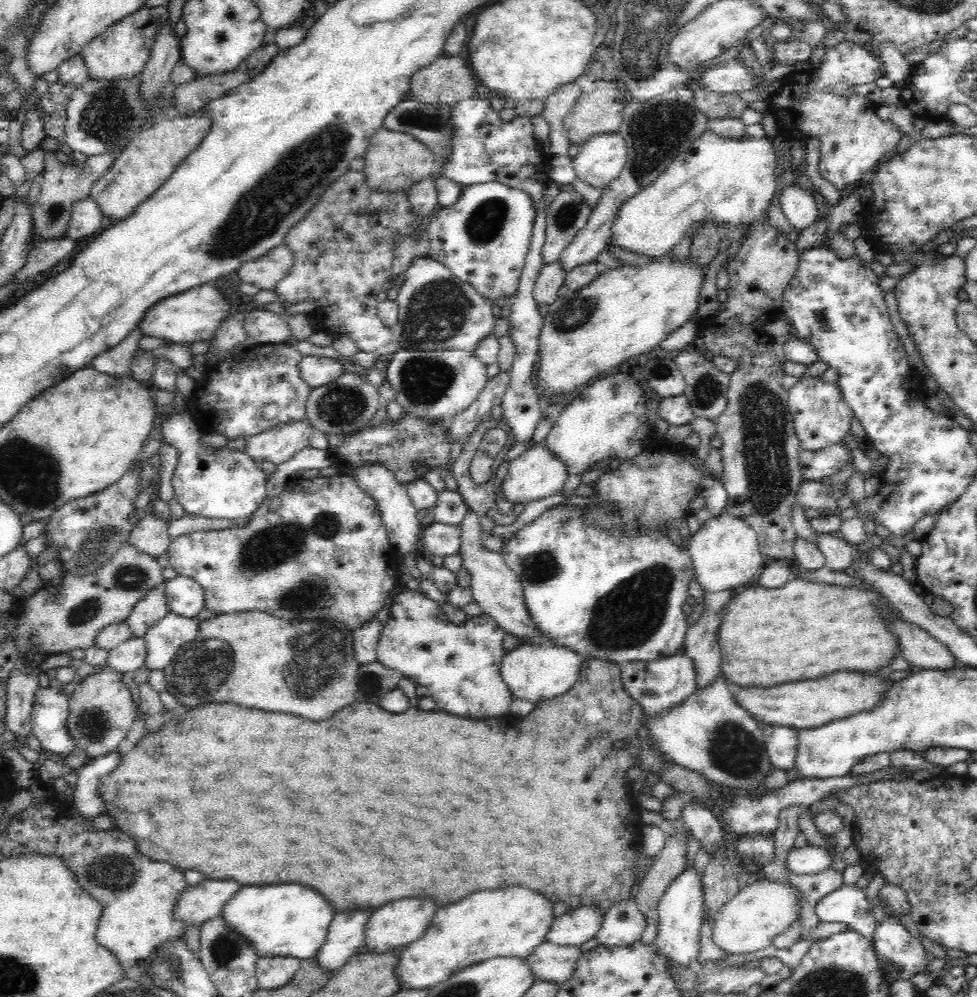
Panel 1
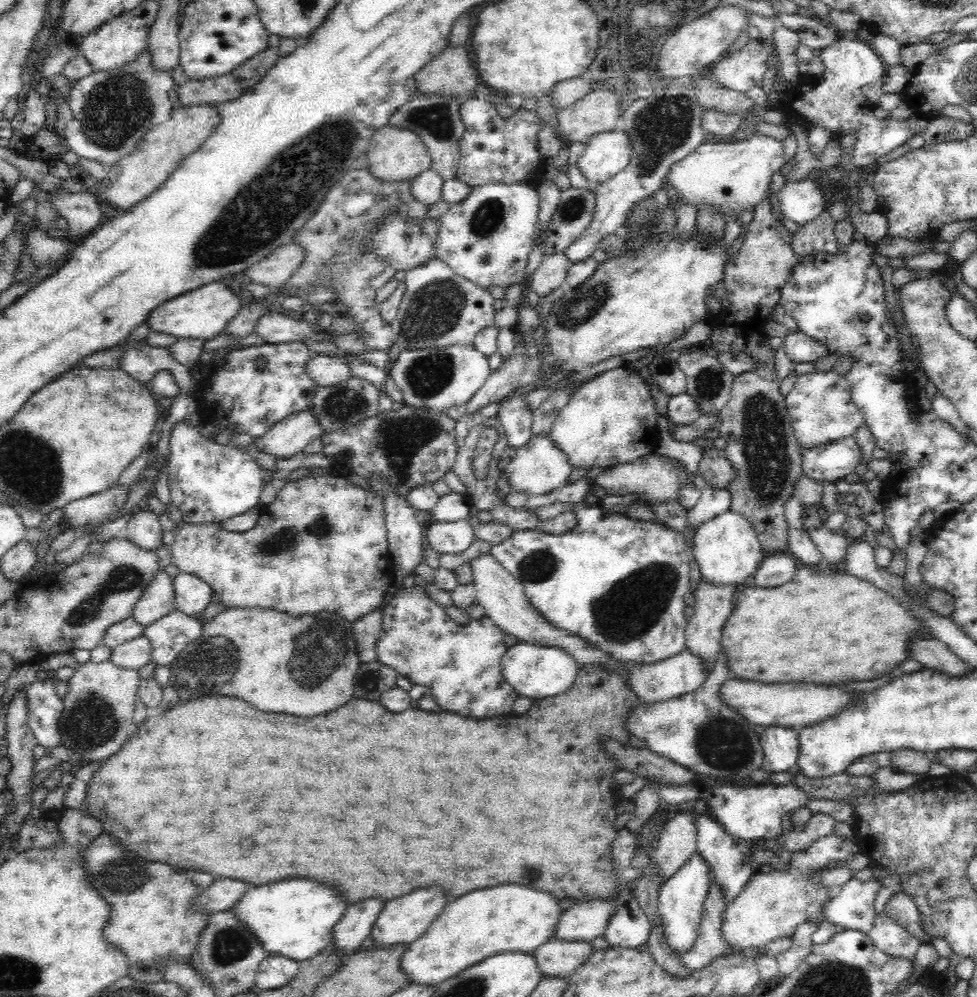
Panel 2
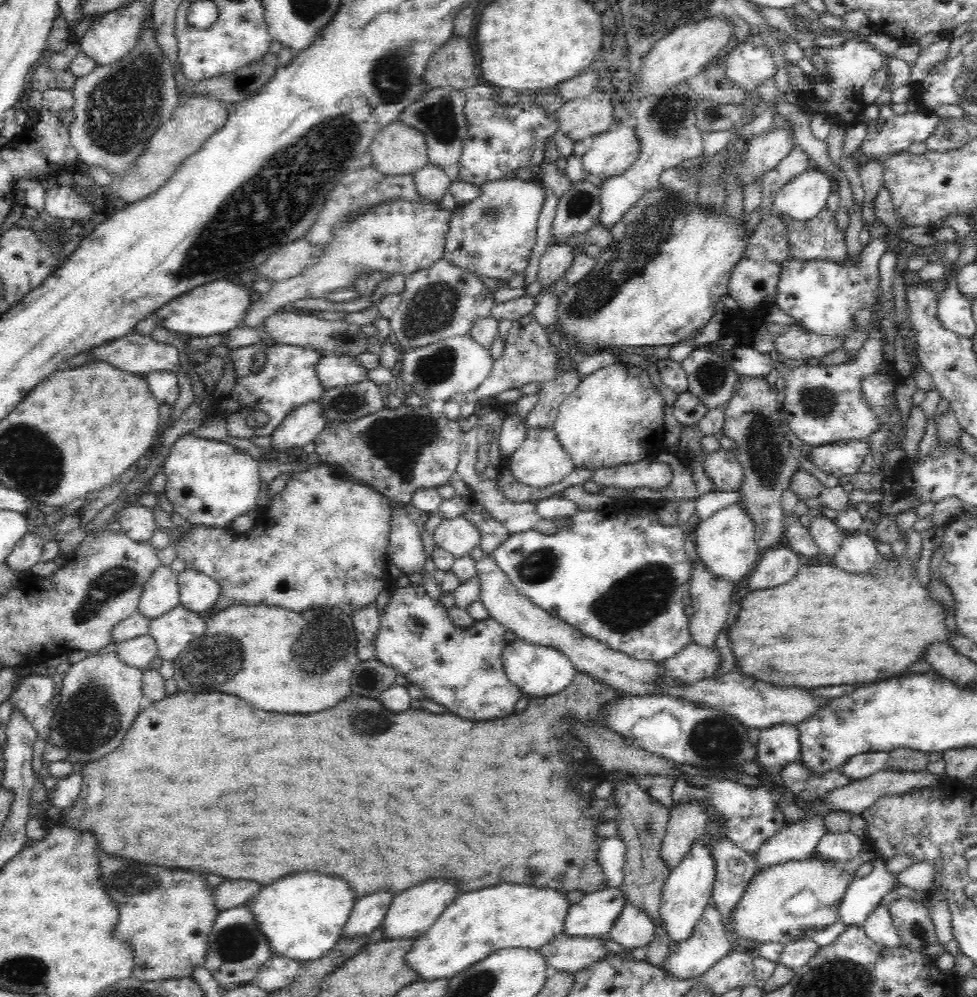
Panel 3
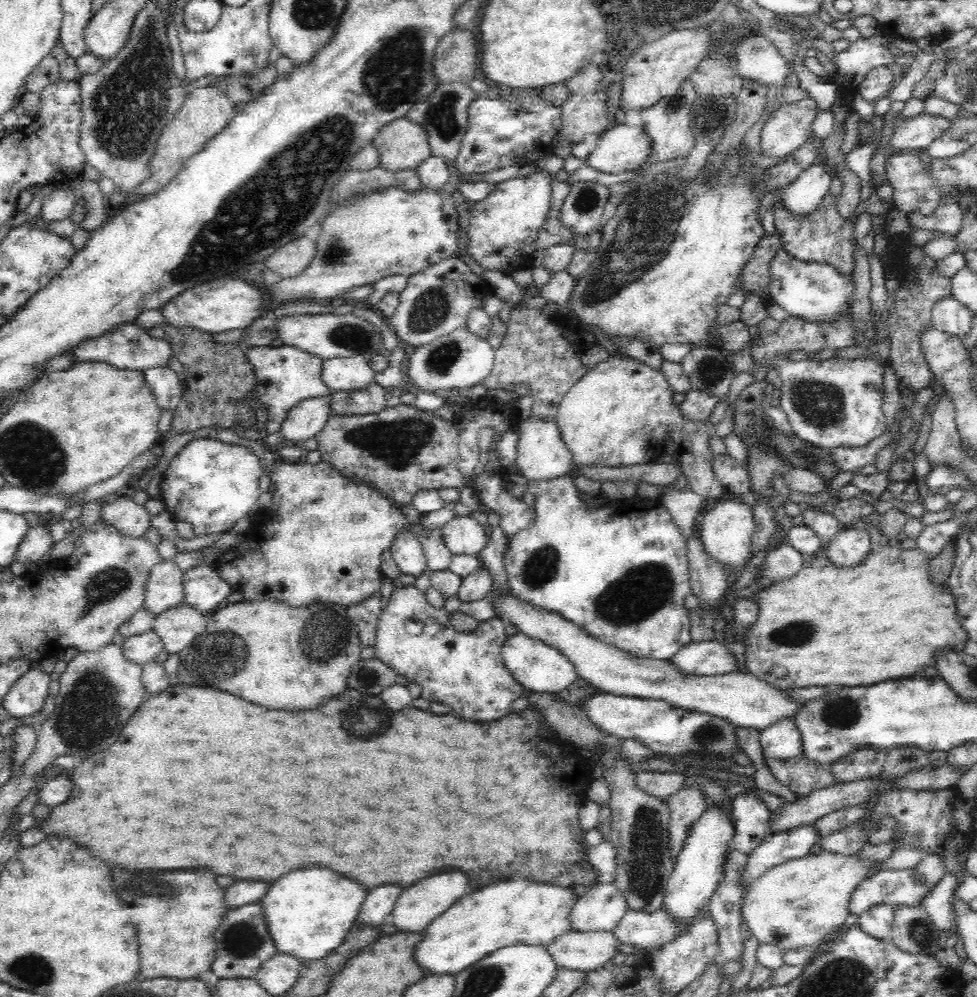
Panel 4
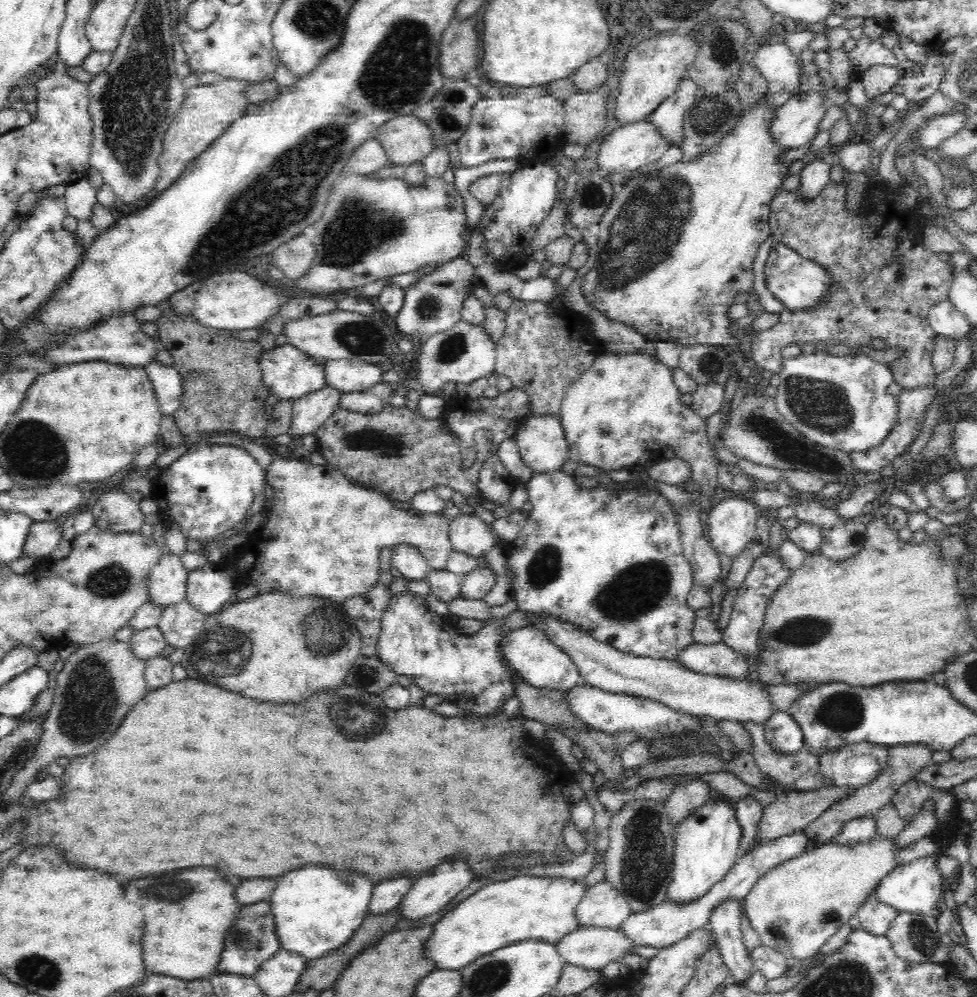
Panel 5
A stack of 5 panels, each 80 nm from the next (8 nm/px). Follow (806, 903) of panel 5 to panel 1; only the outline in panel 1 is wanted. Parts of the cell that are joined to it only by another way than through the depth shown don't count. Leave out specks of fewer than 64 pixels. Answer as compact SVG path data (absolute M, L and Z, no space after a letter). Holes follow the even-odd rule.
M756 880L734 896L714 915L712 939L726 955L752 955L773 946L773 938L783 934L801 912L797 890L773 880Z

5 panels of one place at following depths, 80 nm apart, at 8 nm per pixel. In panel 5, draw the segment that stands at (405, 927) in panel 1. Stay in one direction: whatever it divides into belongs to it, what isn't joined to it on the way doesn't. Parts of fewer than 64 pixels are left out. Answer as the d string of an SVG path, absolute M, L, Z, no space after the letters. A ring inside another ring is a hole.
M444 862L432 876L418 878L398 906L401 920L420 921L442 911L470 882L470 868L462 862Z

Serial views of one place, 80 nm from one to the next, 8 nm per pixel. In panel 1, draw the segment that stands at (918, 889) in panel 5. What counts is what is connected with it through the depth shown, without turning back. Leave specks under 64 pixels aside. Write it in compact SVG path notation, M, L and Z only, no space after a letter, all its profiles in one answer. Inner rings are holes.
M856 885L846 886L834 890L830 895L822 898L815 907L819 922L841 923L848 925L851 930L857 931L866 937L873 949L876 941L873 939L875 930L875 917L868 910L867 896Z

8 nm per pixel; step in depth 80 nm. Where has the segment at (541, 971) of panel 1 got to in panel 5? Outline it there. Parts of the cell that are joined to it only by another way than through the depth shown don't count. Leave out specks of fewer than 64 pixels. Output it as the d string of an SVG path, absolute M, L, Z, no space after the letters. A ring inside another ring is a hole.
M580 927L562 936L554 946L565 964L597 971L604 970L611 962L620 961L634 948L618 929Z

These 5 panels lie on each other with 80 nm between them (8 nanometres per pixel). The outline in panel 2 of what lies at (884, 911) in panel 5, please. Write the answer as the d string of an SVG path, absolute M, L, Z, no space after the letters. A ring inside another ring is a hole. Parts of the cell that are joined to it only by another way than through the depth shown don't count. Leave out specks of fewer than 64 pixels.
M885 913L876 916L869 937L883 954L900 957L913 963L922 945L920 940L908 935L906 930L896 923L896 920Z

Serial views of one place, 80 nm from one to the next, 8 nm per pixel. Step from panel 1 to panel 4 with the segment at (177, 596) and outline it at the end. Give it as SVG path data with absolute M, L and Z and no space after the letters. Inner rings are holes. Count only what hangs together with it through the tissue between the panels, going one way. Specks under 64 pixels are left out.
M198 564L183 574L183 602L209 615L230 594L231 585L211 566Z

